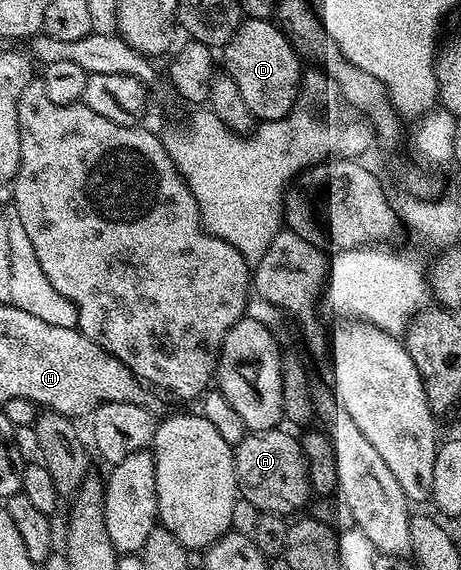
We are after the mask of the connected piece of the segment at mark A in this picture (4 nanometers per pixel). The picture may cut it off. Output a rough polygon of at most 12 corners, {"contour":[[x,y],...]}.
{"contour":[[284,429],[233,446],[241,500],[291,515],[312,497],[302,442]]}

